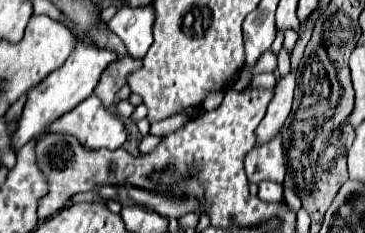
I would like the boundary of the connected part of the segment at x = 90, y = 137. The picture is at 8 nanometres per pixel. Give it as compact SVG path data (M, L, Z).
M95 95L55 119L45 133L73 135L87 149L119 149L125 143L125 125Z

